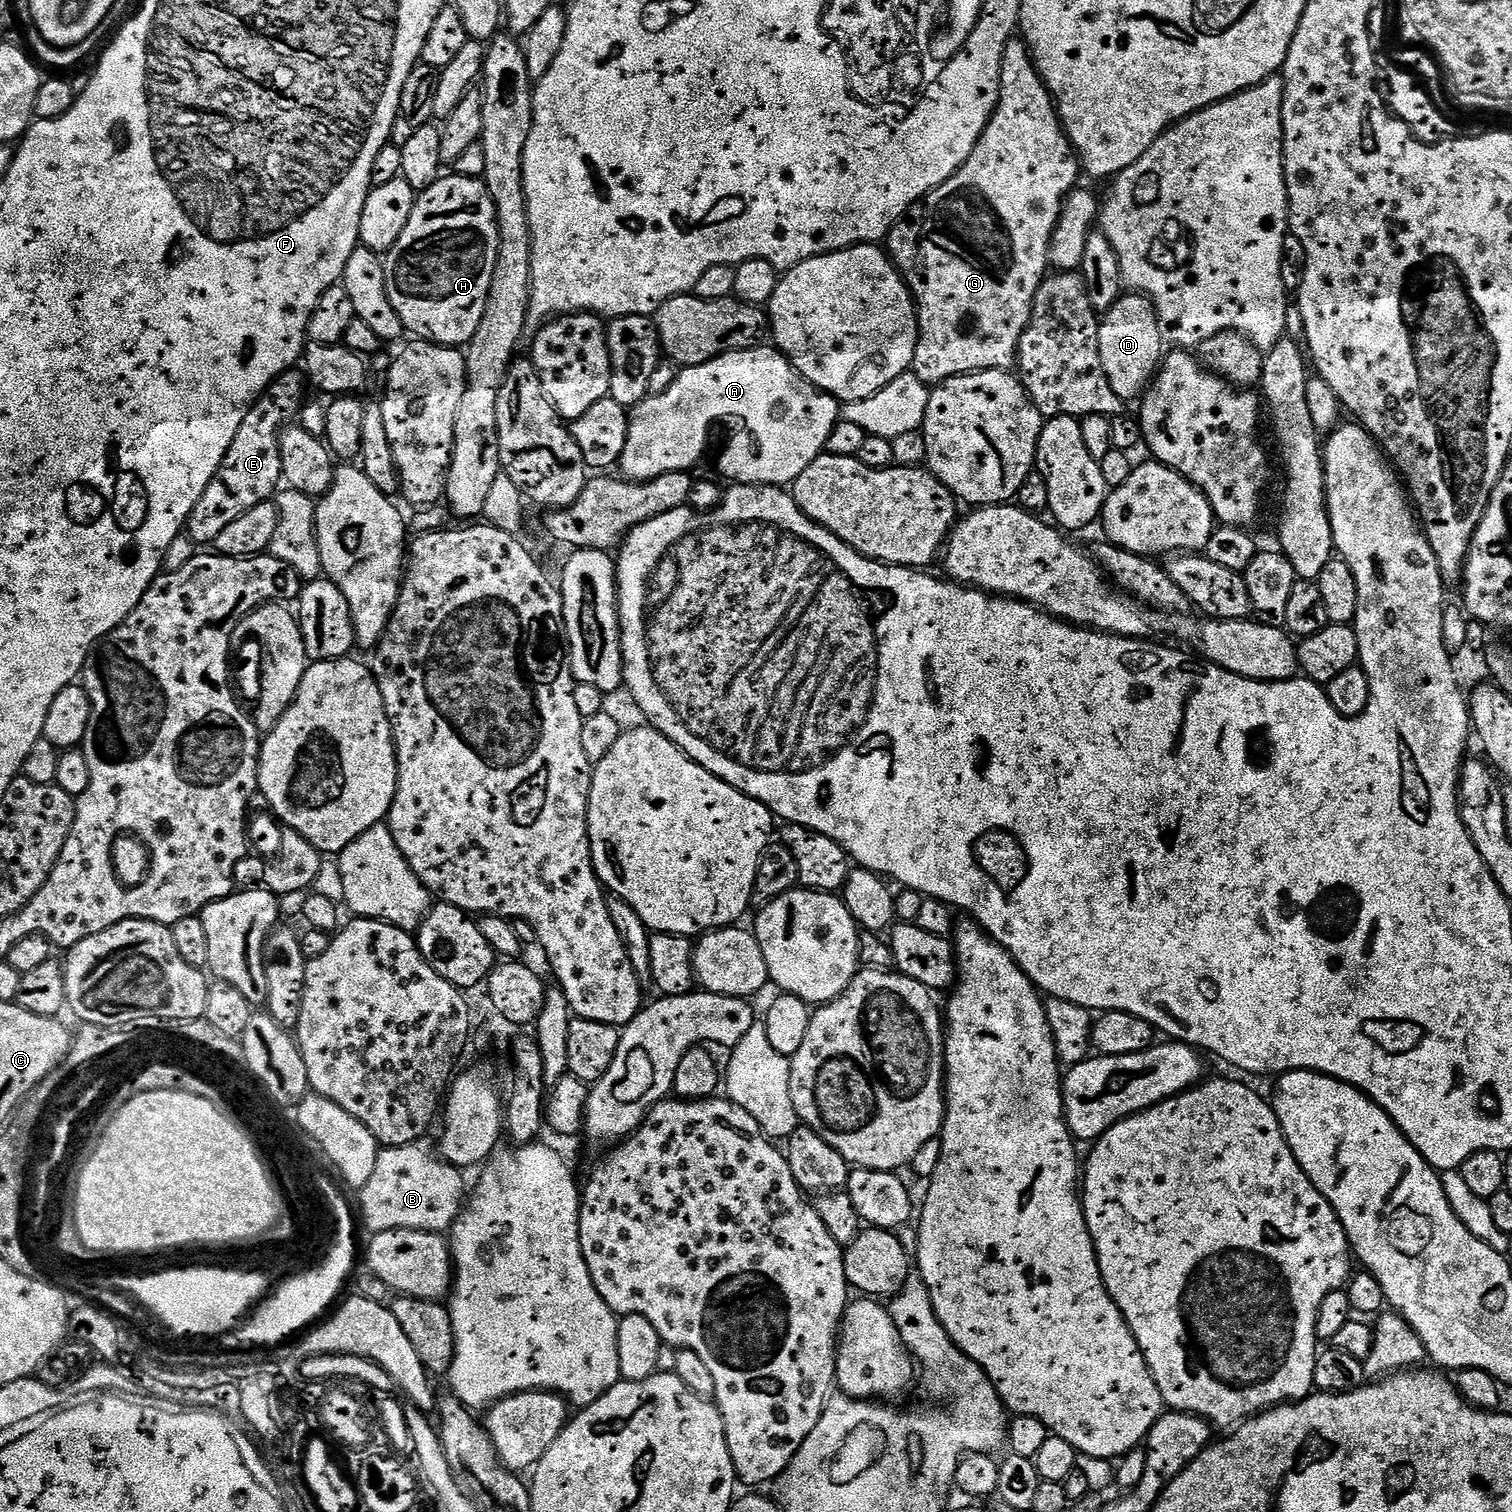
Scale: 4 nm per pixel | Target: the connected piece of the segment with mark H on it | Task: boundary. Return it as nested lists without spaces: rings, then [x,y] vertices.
[[[444,174],[434,186],[419,193],[414,210],[410,210],[406,230],[398,234],[398,242],[394,242],[383,262],[390,304],[398,310],[405,329],[416,335],[413,337],[445,346],[467,345],[474,338],[474,330],[478,330],[478,322],[482,322],[494,266],[498,262],[498,222],[494,202],[483,179]]]

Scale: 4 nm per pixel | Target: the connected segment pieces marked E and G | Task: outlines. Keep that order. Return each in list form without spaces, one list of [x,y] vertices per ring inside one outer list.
[[[289,370],[273,380],[268,391],[260,396],[256,405],[246,414],[242,426],[238,426],[238,434],[234,434],[234,442],[230,442],[230,450],[226,450],[226,458],[222,458],[218,474],[214,474],[210,486],[206,486],[206,494],[198,498],[198,506],[194,506],[188,515],[186,536],[194,543],[215,545],[218,534],[222,534],[222,530],[226,530],[234,518],[246,514],[246,510],[254,510],[258,502],[272,500],[277,495],[284,474],[280,457],[280,433],[285,425],[295,421],[292,419],[299,414],[304,404],[306,380],[297,372]]]
[[[1013,38],[1006,46],[1003,58],[1002,82],[1000,83],[1000,101],[992,121],[986,126],[980,141],[974,146],[970,158],[955,172],[942,186],[938,186],[929,196],[925,196],[922,203],[916,204],[911,210],[893,226],[886,237],[886,251],[896,266],[896,271],[904,278],[904,283],[912,292],[916,301],[916,321],[920,323],[920,340],[916,343],[916,353],[912,359],[911,371],[924,384],[935,386],[944,383],[952,376],[966,376],[970,372],[985,372],[991,368],[1011,369],[1017,363],[1020,350],[1020,339],[1032,317],[1032,303],[1042,281],[1049,271],[1048,251],[1060,211],[1064,209],[1064,201],[1069,192],[1077,187],[1076,179],[1082,176],[1082,165],[1072,141],[1064,125],[1060,123],[1052,93],[1040,77],[1040,71],[1032,61],[1032,54],[1028,51],[1027,43],[1023,39]]]

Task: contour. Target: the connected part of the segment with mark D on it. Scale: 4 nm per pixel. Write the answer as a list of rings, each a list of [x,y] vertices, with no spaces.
[[[1124,294],[1109,312],[1103,313],[1100,325],[1100,353],[1114,394],[1125,402],[1136,402],[1156,378],[1166,355],[1166,332],[1156,312],[1156,305],[1143,294]]]

